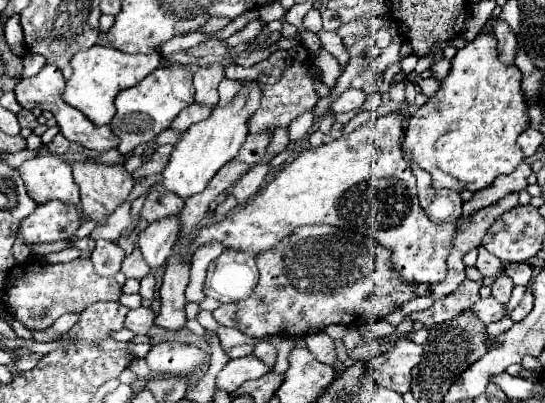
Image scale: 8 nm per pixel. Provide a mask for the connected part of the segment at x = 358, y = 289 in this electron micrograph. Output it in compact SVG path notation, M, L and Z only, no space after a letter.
M511 192L505 198L501 198L499 202L491 204L483 210L477 210L467 220L459 222L457 234L453 238L453 246L451 246L451 252L447 258L447 278L443 282L437 282L437 284L405 282L397 274L397 270L393 270L391 252L367 234L349 234L349 232L339 230L337 226L323 226L323 224L301 226L301 228L293 230L293 234L289 234L287 238L279 240L267 254L261 254L257 258L261 278L259 278L259 284L255 286L253 294L241 302L221 304L217 310L213 310L213 318L219 324L229 326L229 328L237 328L249 336L291 336L291 338L297 338L297 336L317 334L325 326L331 326L331 324L343 324L343 326L369 324L373 320L385 318L387 314L395 312L397 306L401 306L403 302L413 300L417 296L429 296L433 300L445 298L445 294L451 294L465 280L465 264L461 258L469 250L473 250L481 244L485 230L495 222L497 216L501 216L505 210L511 210L519 204L517 198L519 198L519 194Z

